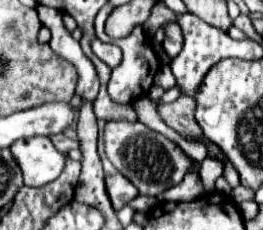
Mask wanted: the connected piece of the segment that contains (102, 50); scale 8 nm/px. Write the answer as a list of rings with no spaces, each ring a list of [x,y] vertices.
[[[96,39],[96,41],[92,43],[92,49],[94,49],[94,53],[96,53],[108,67],[116,67],[116,65],[120,63],[120,59],[122,59],[122,51],[120,51],[116,45],[112,45],[112,43],[102,43],[100,39]]]

